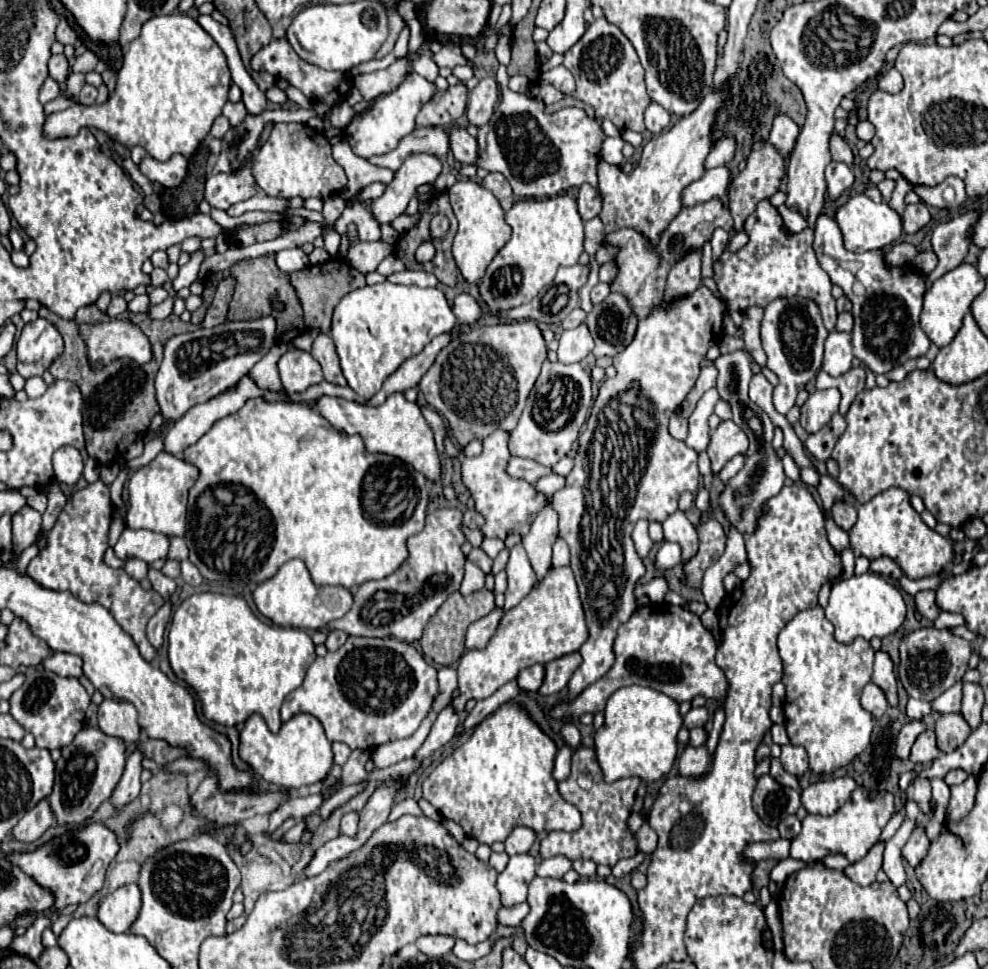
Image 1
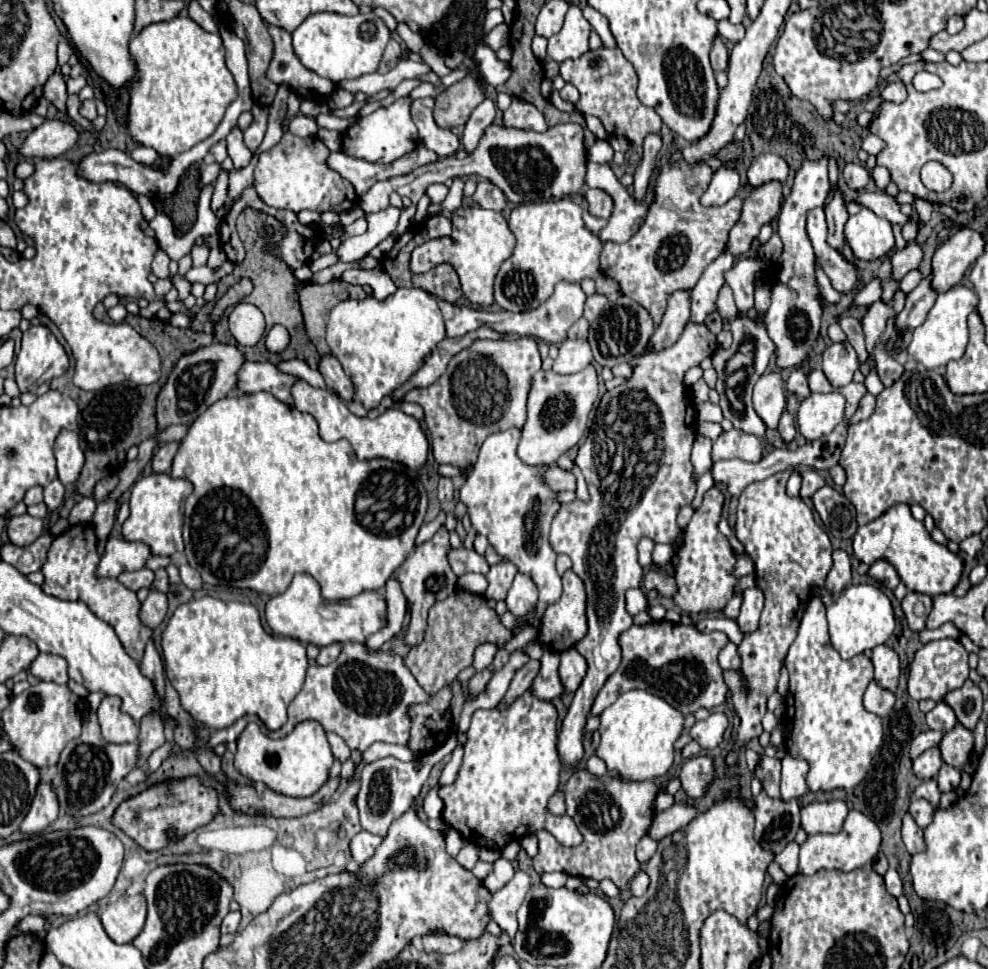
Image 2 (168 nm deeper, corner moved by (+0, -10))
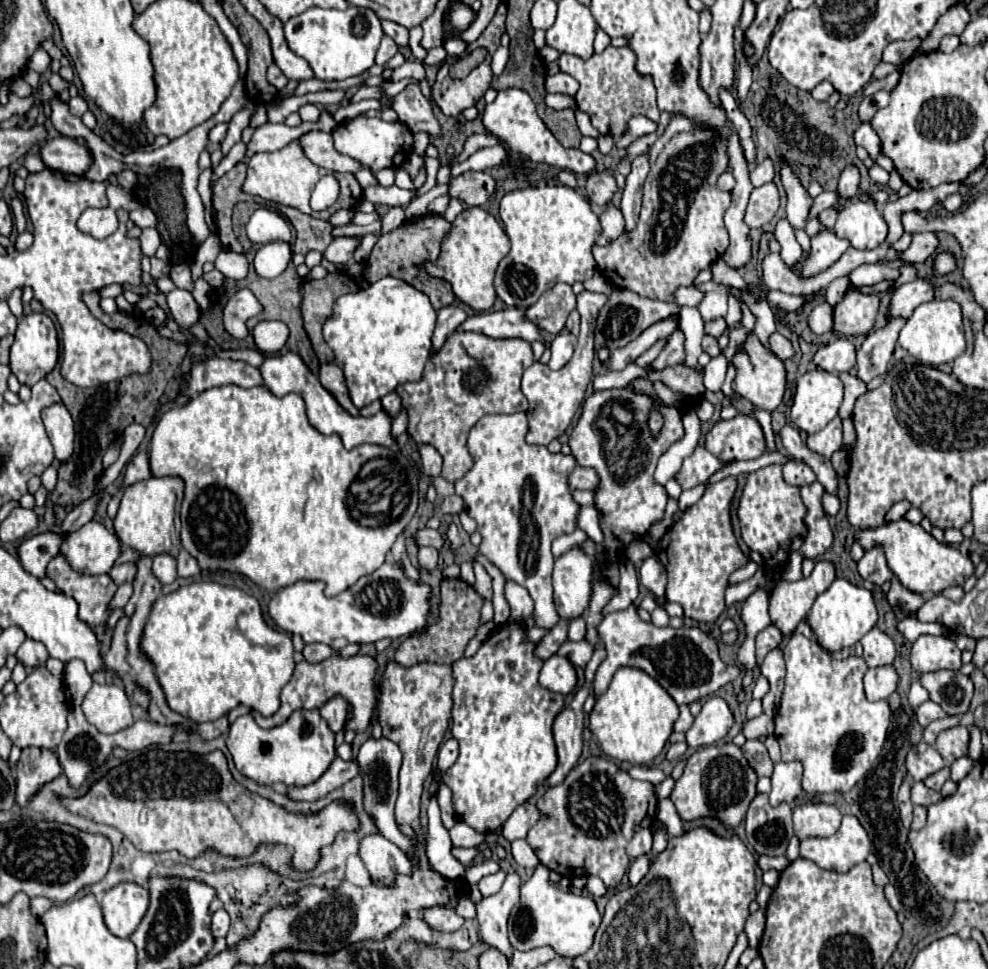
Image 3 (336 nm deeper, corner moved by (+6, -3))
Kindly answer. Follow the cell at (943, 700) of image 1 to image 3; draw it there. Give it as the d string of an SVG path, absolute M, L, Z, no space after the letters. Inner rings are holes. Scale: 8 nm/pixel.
M925 701L923 705L919 705L917 709L917 721L921 723L921 727L927 727L931 721L935 719L943 719L947 713L943 713L943 709L939 705L935 705L933 701Z

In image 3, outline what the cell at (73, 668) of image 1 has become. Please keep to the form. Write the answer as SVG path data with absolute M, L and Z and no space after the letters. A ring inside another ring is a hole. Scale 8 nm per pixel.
M25 639L25 643L19 647L17 651L17 659L25 665L25 667L39 667L39 665L45 665L45 661L49 659L49 653L47 653L47 647L39 641L33 641L33 639Z

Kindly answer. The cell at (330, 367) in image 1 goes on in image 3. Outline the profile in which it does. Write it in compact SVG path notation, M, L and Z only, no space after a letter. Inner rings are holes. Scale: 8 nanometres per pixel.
M325 363L325 365L321 365L319 379L321 379L321 385L339 401L339 405L347 413L351 413L351 415L359 413L359 409L349 399L347 385L345 385L345 375L343 375L343 369L337 363Z

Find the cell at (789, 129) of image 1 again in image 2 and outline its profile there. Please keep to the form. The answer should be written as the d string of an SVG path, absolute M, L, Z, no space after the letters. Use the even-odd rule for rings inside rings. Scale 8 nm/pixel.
M761 154L753 160L753 164L747 172L747 180L749 180L751 186L761 186L761 184L771 182L771 180L785 182L787 174L789 174L789 166L781 156Z

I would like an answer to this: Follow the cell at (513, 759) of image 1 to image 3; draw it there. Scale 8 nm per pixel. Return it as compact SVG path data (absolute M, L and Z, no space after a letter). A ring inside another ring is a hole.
M515 581L505 583L505 599L511 607L511 619L507 625L497 627L481 649L467 659L455 661L453 667L453 737L459 741L459 759L445 773L443 783L453 791L455 817L471 825L479 833L491 833L499 829L513 809L525 803L537 793L537 787L555 771L557 753L551 735L551 723L555 715L563 709L563 695L543 689L537 681L543 661L533 655L533 643L525 641L525 631L521 619L533 613L533 601L527 589L515 585Z

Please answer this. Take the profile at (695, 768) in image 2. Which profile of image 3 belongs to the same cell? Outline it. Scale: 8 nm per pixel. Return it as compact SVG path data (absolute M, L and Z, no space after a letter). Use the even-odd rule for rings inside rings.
M733 743L709 745L709 747L697 749L695 753L691 753L687 757L685 771L683 771L681 779L675 781L671 801L677 809L677 813L687 821L693 821L697 817L715 815L727 827L735 827L743 821L745 811L757 793L755 783L757 783L757 775L749 767L749 763L743 757L739 747L735 747Z

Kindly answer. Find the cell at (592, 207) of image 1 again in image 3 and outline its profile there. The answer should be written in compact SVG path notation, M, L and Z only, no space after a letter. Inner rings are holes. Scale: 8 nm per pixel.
M599 171L591 173L589 179L587 179L587 185L585 185L585 195L587 195L587 199L589 199L591 203L595 203L595 205L605 205L605 203L609 203L615 191L617 191L615 179L613 179L613 175L607 173L607 171L603 171L603 173L599 173Z

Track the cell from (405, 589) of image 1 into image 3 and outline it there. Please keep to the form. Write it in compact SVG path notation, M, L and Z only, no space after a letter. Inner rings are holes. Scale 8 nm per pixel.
M419 547L419 555L417 555L417 563L423 571L431 573L435 567L437 567L437 561L439 561L439 553L431 547Z

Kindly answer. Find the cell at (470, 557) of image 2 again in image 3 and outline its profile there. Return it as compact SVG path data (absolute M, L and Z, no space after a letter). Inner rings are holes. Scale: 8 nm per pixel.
M421 529L417 535L415 535L415 539L417 539L417 545L429 545L429 547L435 547L435 549L443 549L443 545L445 545L445 539L443 539L443 535L439 533L439 531L435 531L435 529Z

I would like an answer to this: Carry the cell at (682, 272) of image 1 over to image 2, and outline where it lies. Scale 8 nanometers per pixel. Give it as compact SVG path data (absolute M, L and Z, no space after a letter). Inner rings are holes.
M675 292L669 298L669 308L645 350L659 352L673 346L679 340L687 322L689 322L689 296L685 296L685 292Z

